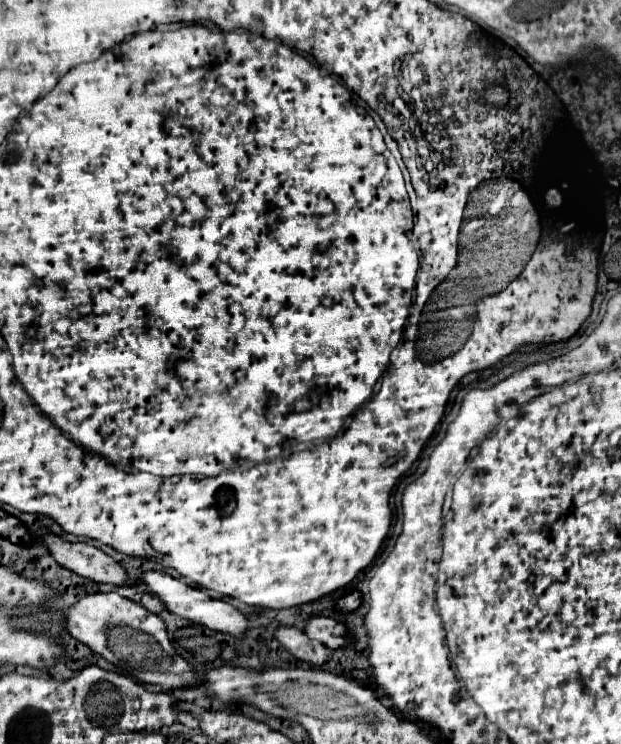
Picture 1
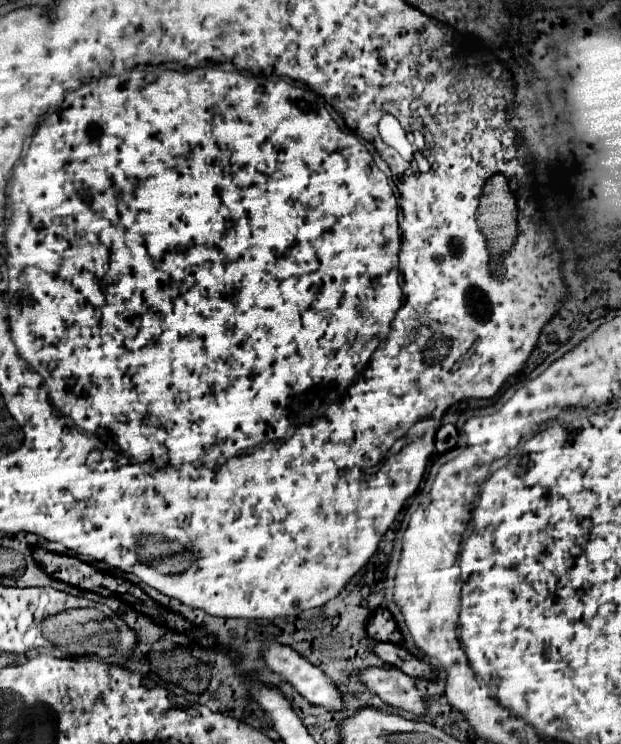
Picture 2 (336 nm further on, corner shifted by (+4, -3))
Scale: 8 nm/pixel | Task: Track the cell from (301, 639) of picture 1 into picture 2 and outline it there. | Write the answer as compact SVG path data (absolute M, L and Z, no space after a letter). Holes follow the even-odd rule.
M367 668L361 672L367 690L377 694L389 706L423 716L429 708L427 698L415 688L415 680L399 668Z

